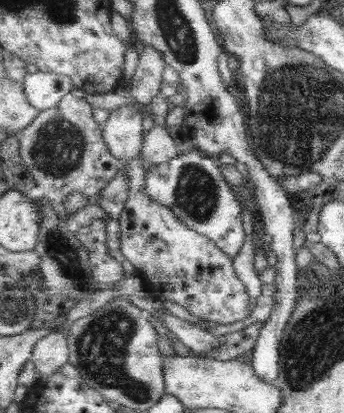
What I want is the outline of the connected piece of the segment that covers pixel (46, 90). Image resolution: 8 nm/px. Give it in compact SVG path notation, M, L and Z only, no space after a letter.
M47 71L29 73L23 82L27 99L39 111L57 107L67 94L74 91L71 78Z

